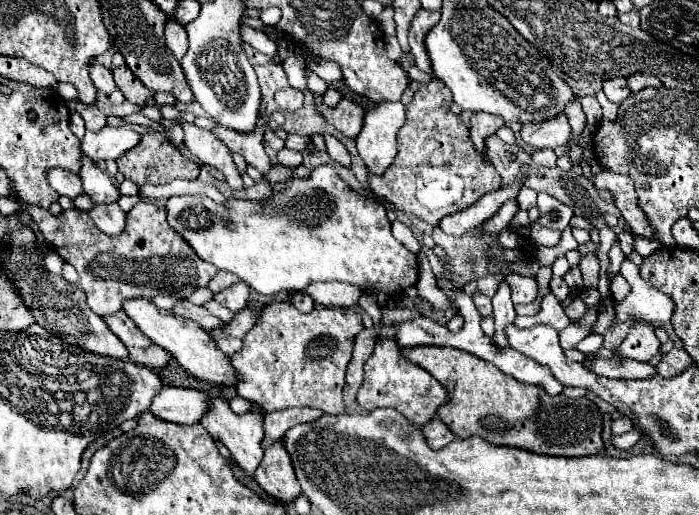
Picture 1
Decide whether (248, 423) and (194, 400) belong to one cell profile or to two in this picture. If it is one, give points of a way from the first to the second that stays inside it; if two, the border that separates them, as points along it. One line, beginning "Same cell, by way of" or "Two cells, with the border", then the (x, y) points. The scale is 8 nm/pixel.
Two cells, with the border (200, 422), (203, 416), (208, 412), (209, 396)

